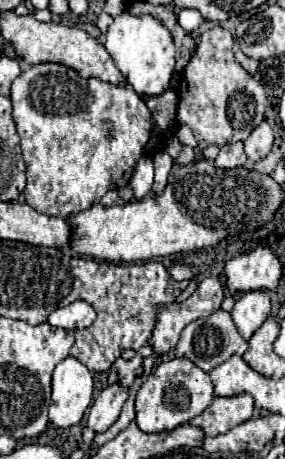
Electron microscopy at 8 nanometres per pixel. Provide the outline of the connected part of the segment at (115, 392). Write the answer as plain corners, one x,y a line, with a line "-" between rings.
119,383
105,387
97,399
93,401
87,417
87,427
95,433
105,433
119,417
123,403
127,401
129,391
123,389

